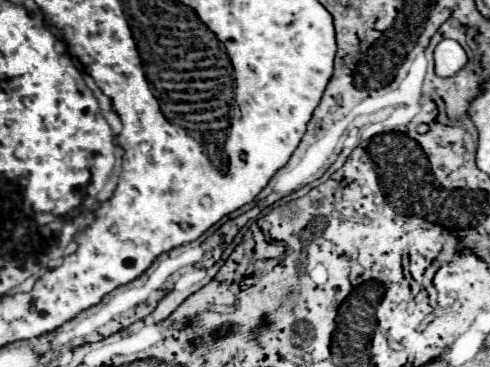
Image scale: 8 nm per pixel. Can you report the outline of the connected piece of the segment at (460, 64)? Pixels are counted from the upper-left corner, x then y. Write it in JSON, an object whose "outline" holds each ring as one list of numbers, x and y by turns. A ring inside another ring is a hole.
{"outline":[[443,39,435,47,433,56,435,73,439,77,453,77,453,75,457,75,469,61,465,49,453,39]]}

